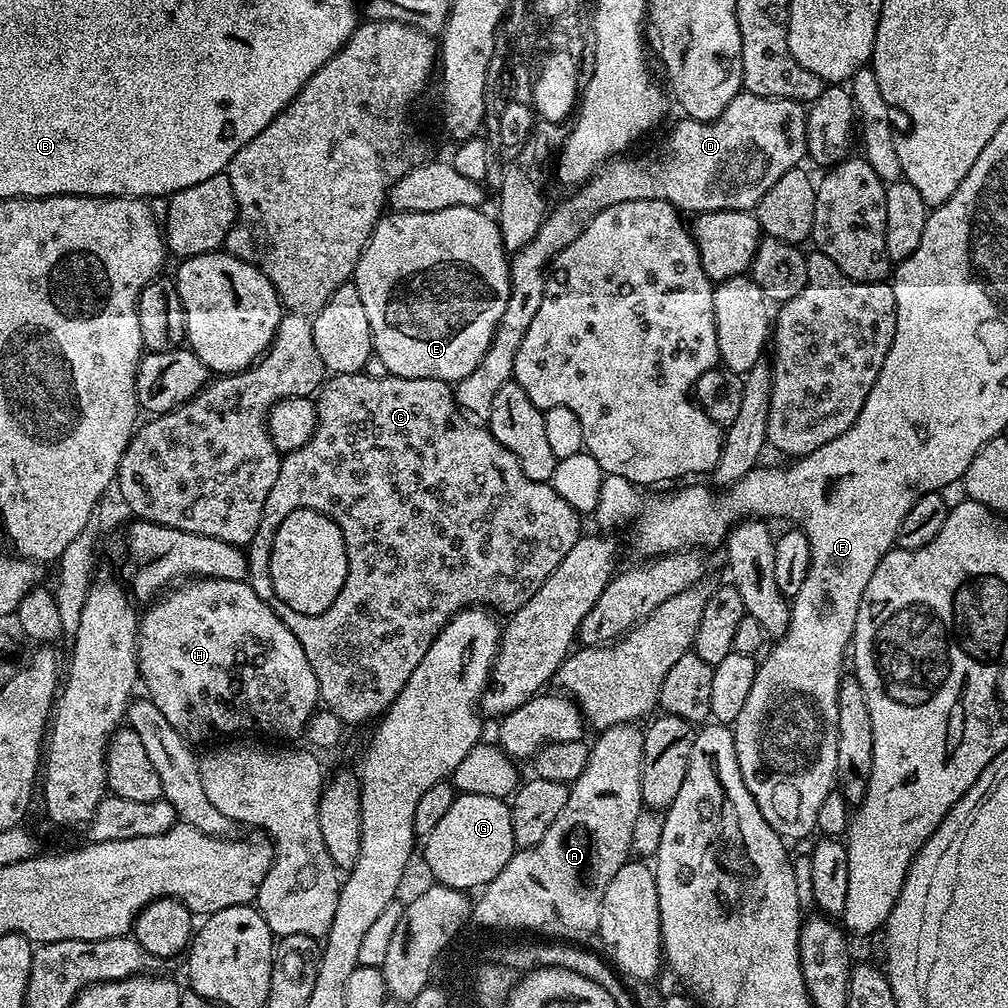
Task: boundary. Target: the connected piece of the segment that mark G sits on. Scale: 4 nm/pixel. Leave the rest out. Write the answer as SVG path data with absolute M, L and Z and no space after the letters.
M486 794L457 795L450 810L446 810L438 826L423 841L422 852L423 848L424 860L435 883L461 890L483 889L517 851L511 807L504 800L486 798Z

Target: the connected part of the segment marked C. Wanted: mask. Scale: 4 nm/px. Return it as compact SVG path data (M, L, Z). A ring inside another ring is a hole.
M364 372L333 375L318 393L316 429L310 442L306 442L306 446L298 450L287 453L280 461L278 479L275 480L274 487L266 497L266 506L262 506L262 522L258 522L258 530L254 534L252 543L246 548L248 580L258 594L258 598L271 602L278 618L282 618L282 622L292 631L294 638L298 638L318 678L318 690L323 707L332 711L345 725L364 724L367 720L374 719L375 721L383 717L388 707L396 701L398 694L406 686L410 674L418 670L418 662L422 662L434 638L438 638L440 631L451 622L453 616L461 608L487 606L497 613L511 614L517 612L522 606L526 606L526 602L530 602L530 598L538 594L542 582L546 582L546 578L554 574L558 562L562 562L562 558L570 554L574 542L580 540L582 535L580 520L582 520L581 513L576 512L574 506L570 506L570 502L562 498L562 494L555 492L551 483L526 478L526 474L522 474L522 466L518 458L514 458L514 454L510 454L510 450L506 450L506 446L502 446L502 442L498 442L498 438L494 438L494 434L488 431L483 423L465 415L456 402L456 394L449 381L434 378L402 378L391 374L369 376ZM303 508L320 511L330 519L336 520L342 530L348 555L345 584L338 591L333 604L317 616L295 613L290 606L276 599L275 590L272 589L271 584L271 546L275 531L288 514Z

